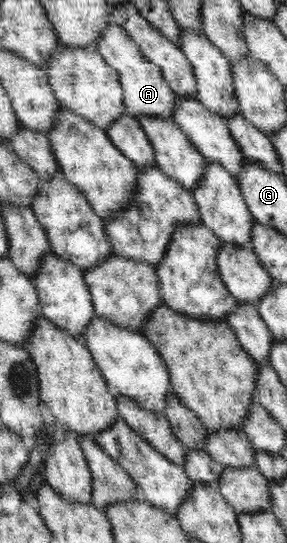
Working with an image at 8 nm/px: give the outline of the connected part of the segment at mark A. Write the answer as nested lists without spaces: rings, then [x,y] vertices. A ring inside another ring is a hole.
[[[110,23],[105,26],[105,33],[98,41],[96,51],[103,56],[109,66],[117,69],[121,89],[123,89],[124,104],[131,114],[139,115],[139,117],[172,119],[178,106],[176,92],[163,78],[161,67],[145,59],[139,46],[129,37],[121,25]]]

